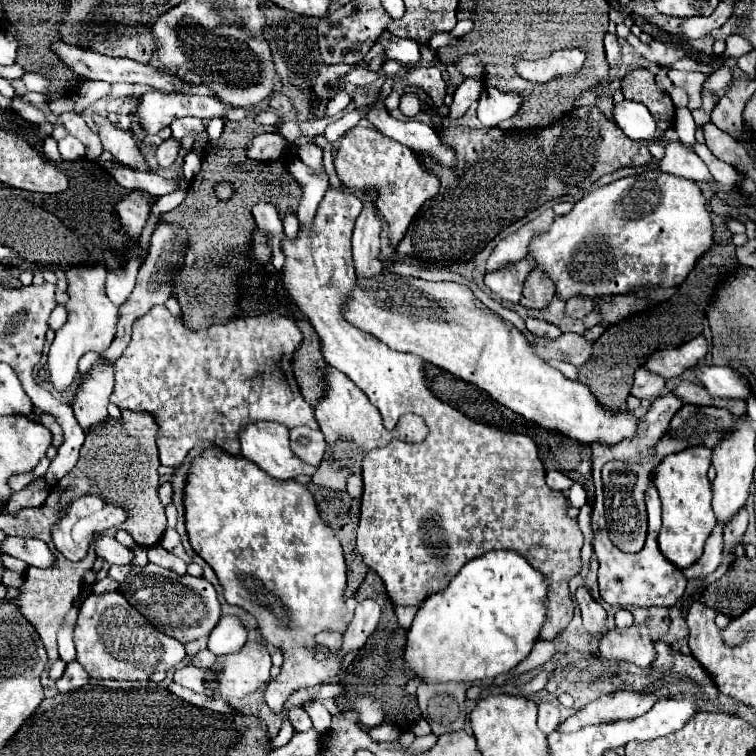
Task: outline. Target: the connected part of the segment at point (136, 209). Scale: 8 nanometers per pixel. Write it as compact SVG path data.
M133 190L125 200L121 200L117 204L117 214L123 222L123 228L133 236L137 238L149 218L149 198L145 196L145 192L139 192L139 190Z

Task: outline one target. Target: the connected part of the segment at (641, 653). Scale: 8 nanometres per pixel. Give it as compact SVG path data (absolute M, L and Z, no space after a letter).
M631 626L629 630L609 630L599 640L599 654L597 660L627 660L643 670L651 668L655 662L655 644L649 636L649 628L643 626Z

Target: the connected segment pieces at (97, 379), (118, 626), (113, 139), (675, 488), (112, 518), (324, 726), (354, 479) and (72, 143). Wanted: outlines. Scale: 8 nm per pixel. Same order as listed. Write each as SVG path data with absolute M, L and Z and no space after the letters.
M97 362L87 372L81 388L75 396L75 418L83 432L89 432L95 424L101 424L109 418L107 406L113 392L113 364Z
M111 592L111 594L101 594L101 596L95 596L95 594L91 594L83 604L81 604L81 610L79 610L79 618L77 618L77 626L75 626L75 636L73 636L73 640L75 640L75 648L77 648L77 660L79 660L79 664L85 668L85 672L89 672L89 676L91 678L103 678L103 680L147 680L153 672L157 672L157 670L169 670L169 668L173 668L173 666L177 666L177 664L181 664L183 660L185 660L185 646L181 644L181 642L177 642L175 638L169 638L169 636L165 636L163 632L159 632L155 626L151 626L127 600L125 600L125 596L121 594L121 592Z
M95 114L95 122L99 124L99 138L103 142L103 150L111 152L113 158L133 170L151 172L151 164L141 154L141 148L133 140L131 132L115 128L107 118L99 118Z
M705 446L687 448L685 452L671 454L661 460L655 468L655 484L663 504L663 526L659 530L659 548L667 560L671 560L679 570L695 564L701 554L707 538L711 536L717 520L711 510L711 482L707 470L711 466L713 452Z
M83 496L81 500L75 500L75 502L67 508L65 516L57 522L57 528L53 528L55 548L57 548L65 558L69 558L69 560L73 560L73 562L79 562L79 560L83 560L83 558L87 556L91 542L93 542L99 534L103 534L103 532L109 530L109 528L115 528L115 526L123 524L126 518L127 510L123 508L123 506L113 506L113 504L109 504L109 502L105 502L105 500L97 498L97 496Z
M305 702L305 712L311 716L313 720L313 728L321 734L329 732L331 730L331 714L329 710L321 704L321 702Z
M351 474L351 476L349 476L349 480L347 480L347 492L349 492L353 498L361 498L363 482L361 482L361 476L359 476L359 474Z
M65 136L59 142L59 152L61 152L61 158L63 160L79 160L79 158L85 158L87 148L75 136Z

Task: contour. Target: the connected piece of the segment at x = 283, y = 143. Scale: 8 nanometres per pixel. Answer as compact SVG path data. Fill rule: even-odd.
M261 134L247 146L247 156L255 160L275 160L287 150L289 142L281 134Z

